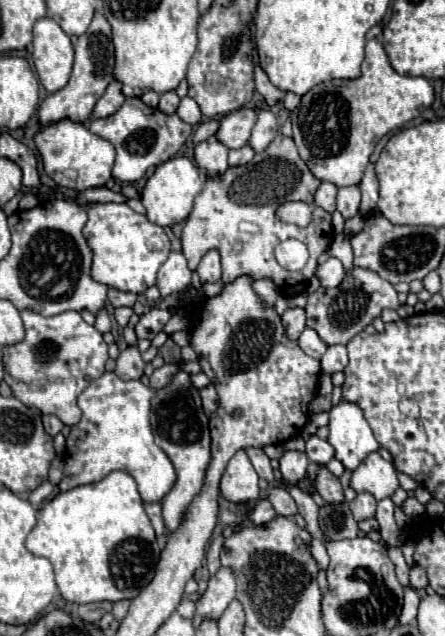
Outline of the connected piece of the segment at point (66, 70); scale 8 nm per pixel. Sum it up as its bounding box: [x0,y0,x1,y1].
[31,18,73,94]

